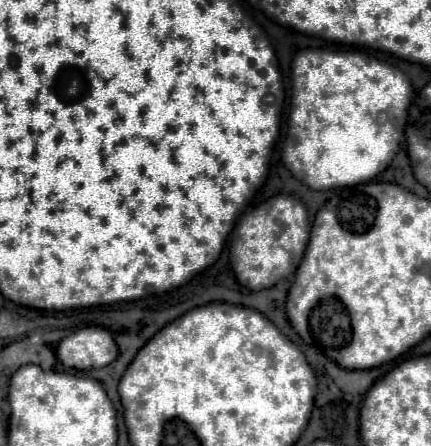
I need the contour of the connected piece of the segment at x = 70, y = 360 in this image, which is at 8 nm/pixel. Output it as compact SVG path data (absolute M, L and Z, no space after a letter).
M85 327L57 345L57 359L73 369L99 369L119 355L113 335L103 327Z

